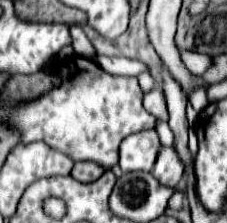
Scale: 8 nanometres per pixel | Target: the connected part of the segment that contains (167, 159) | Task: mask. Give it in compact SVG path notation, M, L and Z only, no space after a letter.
M162 147L160 155L158 155L158 161L152 169L152 175L162 185L168 185L168 187L176 187L182 181L184 165L182 165L182 161L178 159L178 155L172 147Z

